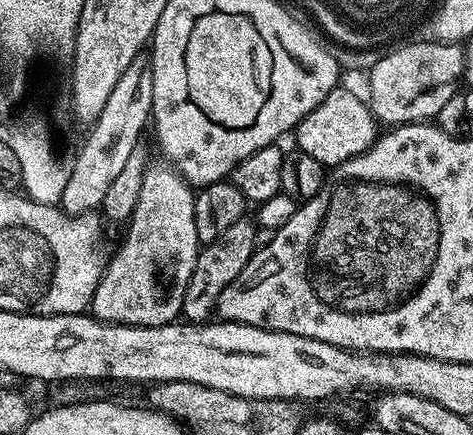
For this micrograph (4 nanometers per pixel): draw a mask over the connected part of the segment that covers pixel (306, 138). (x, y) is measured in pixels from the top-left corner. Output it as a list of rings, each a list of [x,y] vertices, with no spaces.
[[[336,87],[325,95],[325,99],[309,115],[301,118],[293,130],[293,138],[298,152],[313,155],[317,163],[324,167],[334,167],[345,163],[350,157],[366,153],[370,145],[377,140],[377,122],[371,113],[371,106],[362,96],[359,97],[351,89]]]

